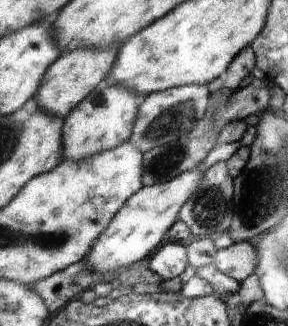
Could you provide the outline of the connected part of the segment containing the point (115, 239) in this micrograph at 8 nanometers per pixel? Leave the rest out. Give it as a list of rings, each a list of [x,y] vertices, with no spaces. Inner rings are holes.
[[[195,168],[165,183],[143,186],[116,213],[110,226],[96,239],[96,244],[84,260],[88,261],[91,268],[98,272],[116,272],[128,265],[136,264],[136,261],[140,259],[146,259],[152,253],[152,249],[160,247],[162,237],[165,237],[175,226],[182,205],[200,186],[203,175],[204,171]]]

